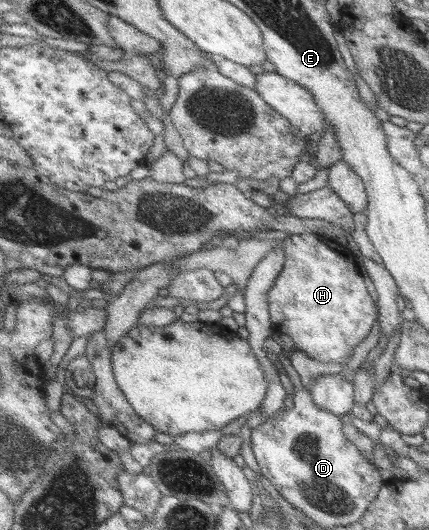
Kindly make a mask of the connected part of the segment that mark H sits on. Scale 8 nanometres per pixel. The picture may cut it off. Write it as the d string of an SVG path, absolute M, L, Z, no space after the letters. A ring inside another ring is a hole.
M319 233L288 235L282 240L281 246L284 253L282 268L266 293L268 316L273 332L287 335L293 341L294 351L302 352L309 359L328 364L343 361L345 365L355 346L365 339L376 319L375 304L365 290L363 277L359 274L353 256Z

